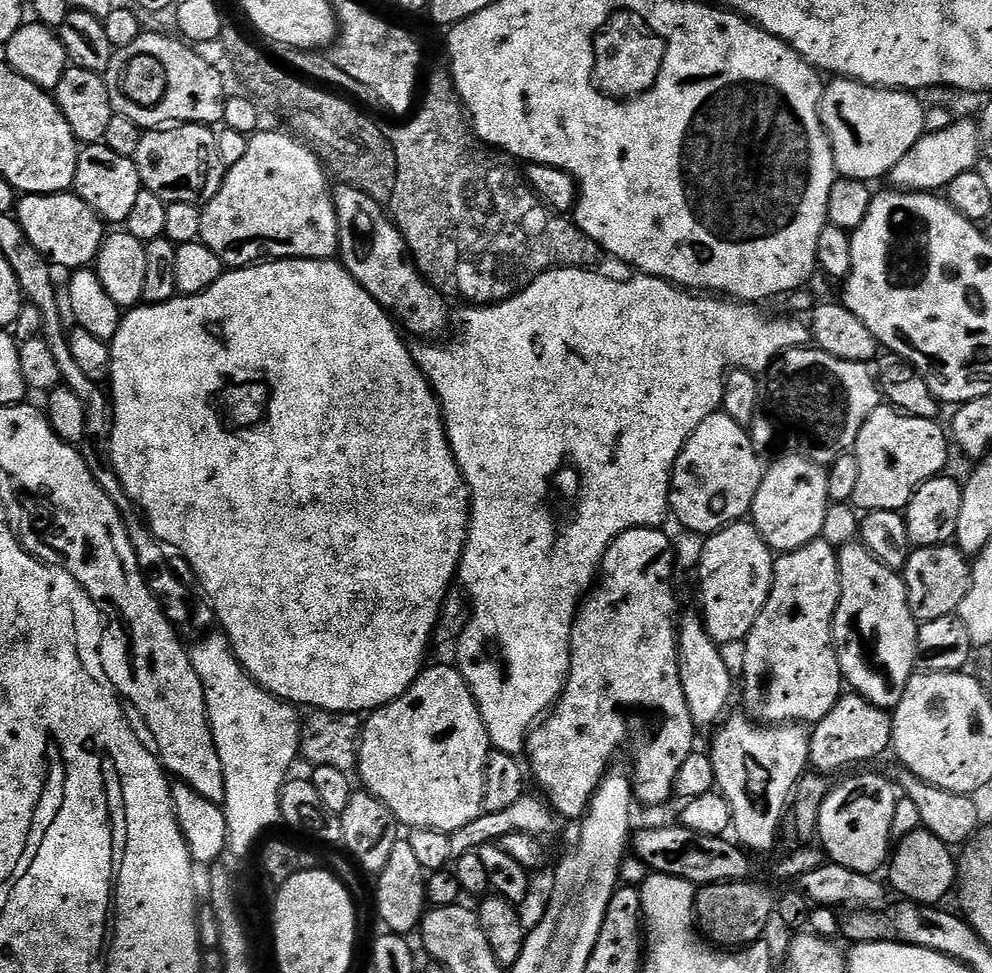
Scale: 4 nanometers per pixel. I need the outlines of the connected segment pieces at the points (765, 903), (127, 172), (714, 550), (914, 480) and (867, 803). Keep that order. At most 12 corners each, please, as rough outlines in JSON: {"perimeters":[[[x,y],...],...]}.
{"perimeters":[[[753,881],[703,885],[697,927],[718,948],[753,944],[774,900]],[[101,142],[79,149],[72,188],[101,220],[130,218],[135,159]],[[751,522],[700,552],[704,628],[747,640],[770,598],[774,553]],[[876,408],[856,439],[861,513],[907,509],[948,464],[936,420]],[[864,772],[829,791],[816,836],[831,863],[889,863],[897,785]]]}

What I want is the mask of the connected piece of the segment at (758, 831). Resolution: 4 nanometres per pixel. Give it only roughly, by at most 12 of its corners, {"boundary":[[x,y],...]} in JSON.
{"boundary":[[729,715],[716,788],[749,853],[772,852],[810,736]]}

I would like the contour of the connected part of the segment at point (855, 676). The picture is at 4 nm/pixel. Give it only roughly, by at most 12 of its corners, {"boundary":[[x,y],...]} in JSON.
{"boundary":[[841,547],[832,644],[853,693],[895,710],[917,671],[904,577]]}

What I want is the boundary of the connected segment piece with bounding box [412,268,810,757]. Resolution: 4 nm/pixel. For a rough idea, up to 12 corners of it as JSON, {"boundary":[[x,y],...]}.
{"boundary":[[551,268],[412,356],[470,493],[491,747],[564,692],[606,550],[669,519],[799,319]]}

